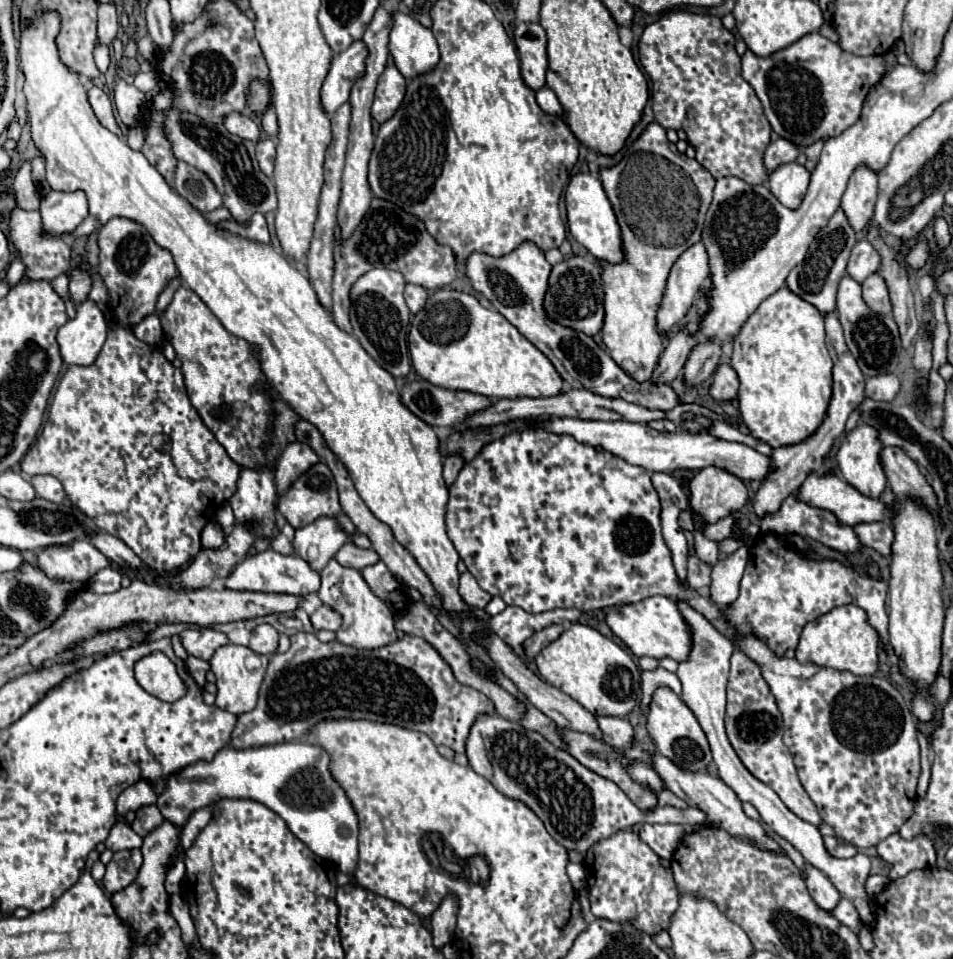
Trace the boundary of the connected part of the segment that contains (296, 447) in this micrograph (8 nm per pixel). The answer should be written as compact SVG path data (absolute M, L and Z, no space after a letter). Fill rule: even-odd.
M289 443L279 459L277 459L277 467L275 467L275 485L277 485L277 497L283 495L283 491L287 491L287 487L291 487L291 483L303 473L307 471L311 465L315 465L319 461L319 457L315 455L315 451L305 445L305 443Z

